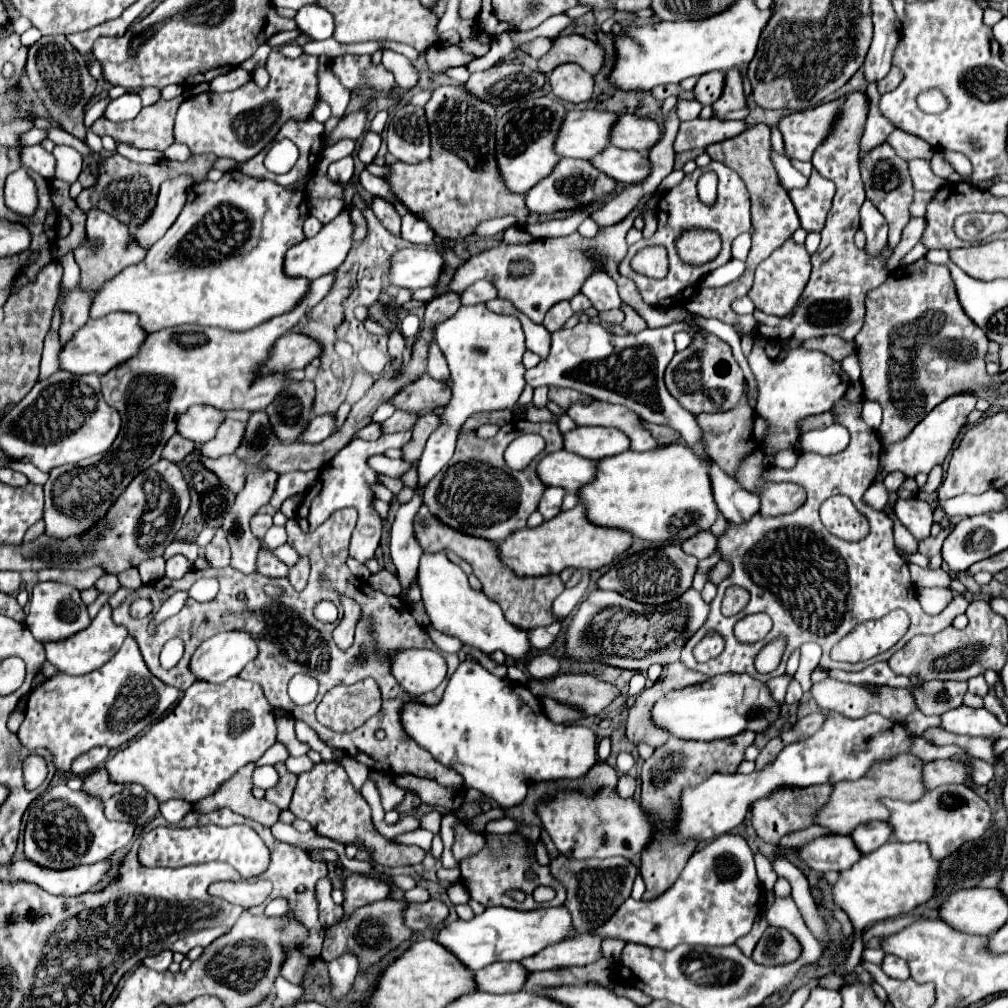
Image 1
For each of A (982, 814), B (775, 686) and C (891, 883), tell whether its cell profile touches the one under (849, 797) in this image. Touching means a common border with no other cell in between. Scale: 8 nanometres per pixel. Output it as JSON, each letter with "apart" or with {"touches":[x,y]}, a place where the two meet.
{"A":{"touches":[898,800]},"B":"apart","C":"apart"}

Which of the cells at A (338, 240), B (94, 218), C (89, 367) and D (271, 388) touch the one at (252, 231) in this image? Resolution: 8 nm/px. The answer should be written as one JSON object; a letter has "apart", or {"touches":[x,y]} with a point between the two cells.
{"A":{"touches":[283,264]},"B":{"touches":[121,270]},"C":{"touches":[123,312]},"D":{"touches":[230,329]}}

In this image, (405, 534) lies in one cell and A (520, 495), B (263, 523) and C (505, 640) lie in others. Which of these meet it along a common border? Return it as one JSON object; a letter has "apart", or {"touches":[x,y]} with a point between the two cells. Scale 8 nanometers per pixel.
{"A":{"touches":[421,497]},"B":"apart","C":{"touches":[417,566]}}

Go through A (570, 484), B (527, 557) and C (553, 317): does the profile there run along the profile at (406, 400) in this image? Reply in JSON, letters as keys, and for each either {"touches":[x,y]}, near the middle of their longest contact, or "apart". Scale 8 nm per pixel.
{"A":"apart","B":"apart","C":"apart"}

